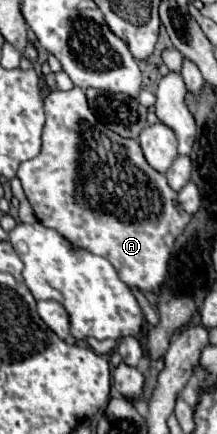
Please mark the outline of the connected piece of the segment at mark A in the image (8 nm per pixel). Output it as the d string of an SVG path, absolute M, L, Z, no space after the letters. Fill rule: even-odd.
M82 88L50 92L44 100L44 112L46 124L42 128L40 154L22 162L18 168L18 178L38 222L46 228L54 228L74 246L104 256L116 268L124 284L134 286L140 292L158 290L168 278L174 240L182 234L186 222L190 222L190 214L178 210L176 192L170 190L166 176L150 168L136 140L114 134L94 118Z

